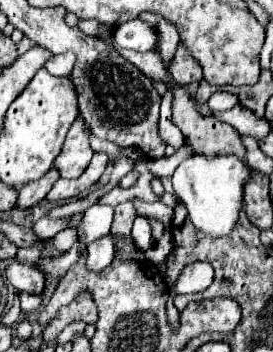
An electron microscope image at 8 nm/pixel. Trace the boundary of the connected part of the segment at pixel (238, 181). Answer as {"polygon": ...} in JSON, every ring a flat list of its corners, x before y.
{"polygon":[[194,154,174,170,172,184,178,200,186,204,192,224,202,232,218,238,230,234,236,226,238,212,242,208,242,188,248,176,248,166,236,156,218,156,208,160,204,156]]}

